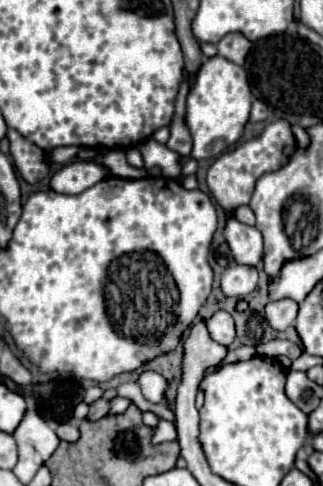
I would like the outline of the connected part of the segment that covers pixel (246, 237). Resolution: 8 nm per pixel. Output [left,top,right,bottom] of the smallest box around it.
[224,217,262,267]

